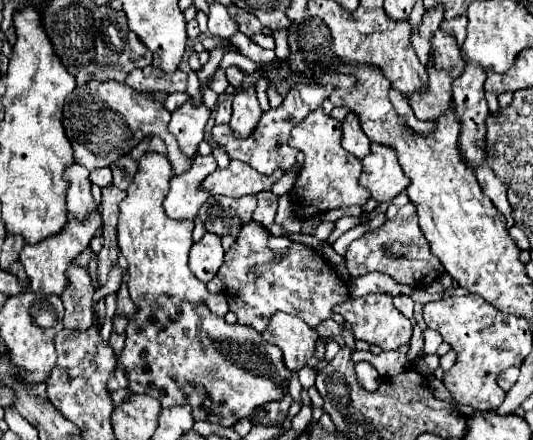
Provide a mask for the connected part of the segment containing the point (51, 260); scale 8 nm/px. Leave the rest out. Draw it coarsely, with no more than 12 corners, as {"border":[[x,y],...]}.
{"border":[[69,215],[59,235],[25,245],[19,261],[35,293],[61,295],[67,269],[101,229]]}

